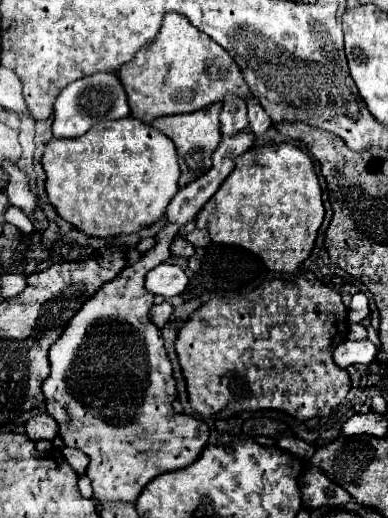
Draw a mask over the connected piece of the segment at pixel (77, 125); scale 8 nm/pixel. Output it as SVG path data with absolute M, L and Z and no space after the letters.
M92 74L84 76L72 84L66 86L56 98L54 104L54 138L78 138L86 134L94 124L98 122L108 122L108 120L118 120L128 116L128 102L124 88L118 80L116 74Z

